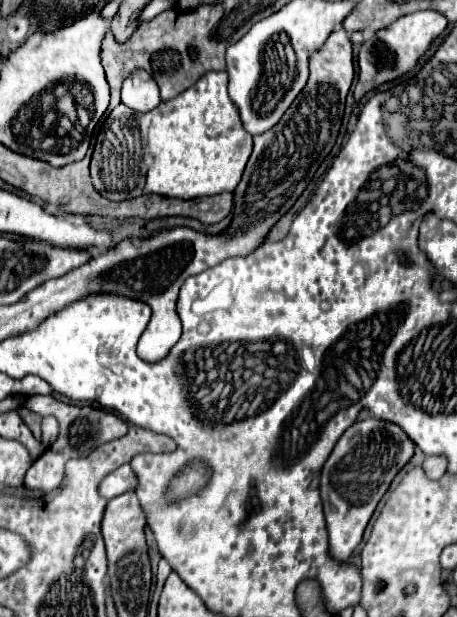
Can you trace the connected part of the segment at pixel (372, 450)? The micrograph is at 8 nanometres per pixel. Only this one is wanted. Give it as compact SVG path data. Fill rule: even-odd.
M366 418L350 426L340 442L334 446L330 458L322 468L320 492L338 510L324 510L326 526L330 534L330 552L336 560L348 560L354 548L360 544L364 528L376 510L380 498L388 490L392 478L410 460L414 452L412 440L396 424L384 420Z

